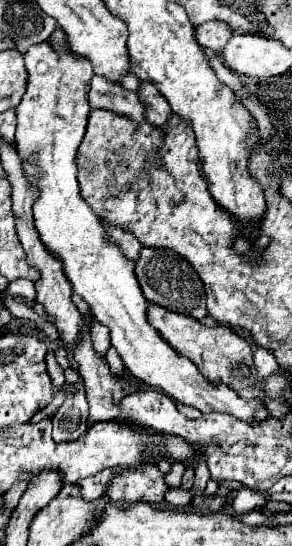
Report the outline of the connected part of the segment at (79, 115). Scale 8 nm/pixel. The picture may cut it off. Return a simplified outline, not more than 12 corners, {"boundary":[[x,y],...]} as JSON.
{"boundary":[[27,50],[17,152],[35,228],[135,378],[265,420],[149,326],[135,262],[79,194],[91,62]]}

